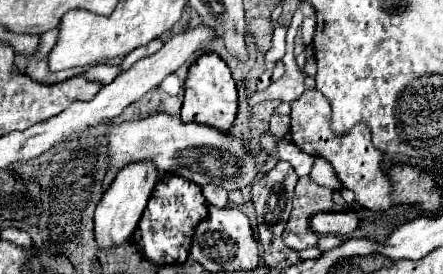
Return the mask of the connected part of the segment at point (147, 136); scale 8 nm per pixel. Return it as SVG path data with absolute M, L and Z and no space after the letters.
M154 114L148 118L124 122L120 126L108 126L110 138L110 156L108 168L124 168L130 162L150 158L156 162L160 178L164 174L178 174L196 182L198 186L212 184L226 190L242 190L254 182L258 176L256 156L248 150L242 138L232 136L230 132L220 132L212 126L182 122L180 116Z

